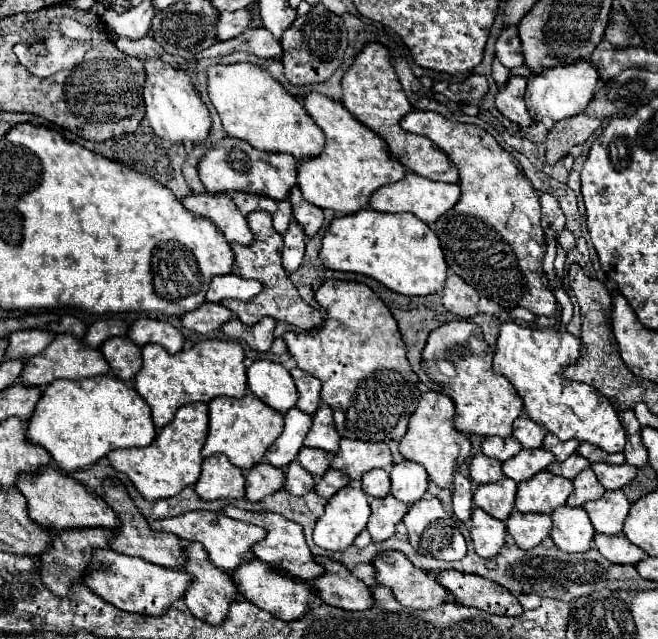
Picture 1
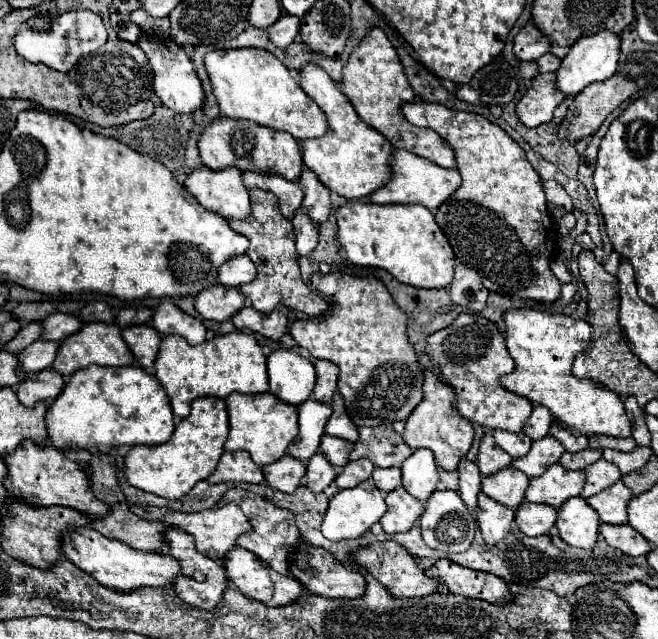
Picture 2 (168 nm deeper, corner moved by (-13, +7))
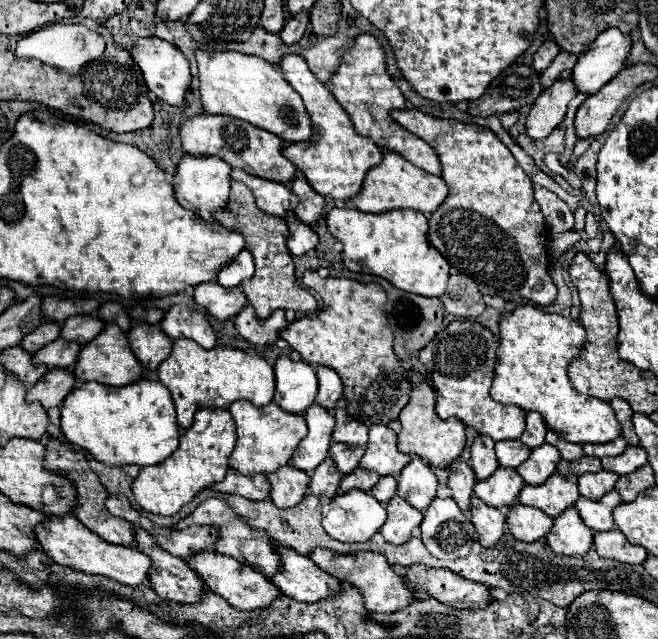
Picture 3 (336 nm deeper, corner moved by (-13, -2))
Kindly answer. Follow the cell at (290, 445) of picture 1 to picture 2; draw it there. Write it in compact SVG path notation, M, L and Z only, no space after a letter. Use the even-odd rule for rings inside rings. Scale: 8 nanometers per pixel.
M306 399L298 407L298 413L300 413L300 433L290 443L288 455L306 463L320 447L324 427L332 415L332 407L316 399Z

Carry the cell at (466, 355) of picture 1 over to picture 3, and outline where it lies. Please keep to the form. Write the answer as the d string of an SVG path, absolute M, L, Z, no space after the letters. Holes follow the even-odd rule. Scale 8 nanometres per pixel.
M454 320L444 332L440 332L440 336L436 336L436 340L432 340L428 346L424 346L424 350L420 350L418 358L430 372L432 386L438 392L436 414L444 420L458 418L464 424L472 426L478 434L490 436L492 440L498 442L498 440L514 440L514 438L522 436L526 412L518 406L506 406L506 404L500 404L490 398L488 390L490 390L492 378L494 378L494 368L496 368L496 360L498 360L496 352L498 352L498 338L488 328L484 328L472 320Z

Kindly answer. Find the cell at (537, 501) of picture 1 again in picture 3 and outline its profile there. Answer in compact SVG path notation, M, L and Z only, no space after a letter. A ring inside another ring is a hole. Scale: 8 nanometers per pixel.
M554 472L540 486L526 484L518 496L518 502L524 506L538 508L544 514L556 518L566 508L574 506L578 498L580 498L578 478L576 476L560 476L558 472Z

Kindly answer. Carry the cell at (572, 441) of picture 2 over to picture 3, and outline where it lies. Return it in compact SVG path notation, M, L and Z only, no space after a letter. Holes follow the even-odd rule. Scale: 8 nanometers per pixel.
M552 430L546 434L546 442L550 442L552 446L556 446L556 448L560 450L562 458L566 458L566 460L578 460L580 456L584 456L584 450L582 450L580 444L566 442L562 436L558 436L558 434L552 432Z

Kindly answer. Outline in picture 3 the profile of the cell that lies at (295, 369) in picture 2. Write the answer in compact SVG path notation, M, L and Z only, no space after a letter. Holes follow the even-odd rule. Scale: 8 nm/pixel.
M280 356L274 364L276 398L274 402L292 414L302 414L316 400L318 378L310 364L294 362L288 356Z

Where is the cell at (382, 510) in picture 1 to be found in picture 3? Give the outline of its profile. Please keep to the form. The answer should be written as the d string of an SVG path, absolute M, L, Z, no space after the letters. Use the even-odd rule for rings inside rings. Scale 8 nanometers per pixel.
M394 496L388 506L388 520L380 534L390 544L404 544L410 538L410 532L414 526L420 526L422 512L412 508L408 502L404 502L400 496Z

